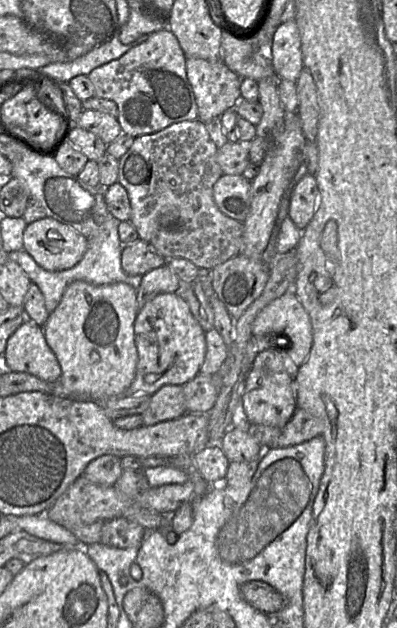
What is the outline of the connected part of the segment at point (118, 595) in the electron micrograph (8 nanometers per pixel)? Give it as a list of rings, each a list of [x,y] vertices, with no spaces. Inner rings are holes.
[[[96,542],[84,546],[84,548],[97,569],[107,574],[113,588],[116,604],[121,611],[125,594],[136,588],[136,582],[131,576],[130,567],[136,561],[139,547],[120,549]],[[121,576],[127,578],[126,585],[120,584]]]

